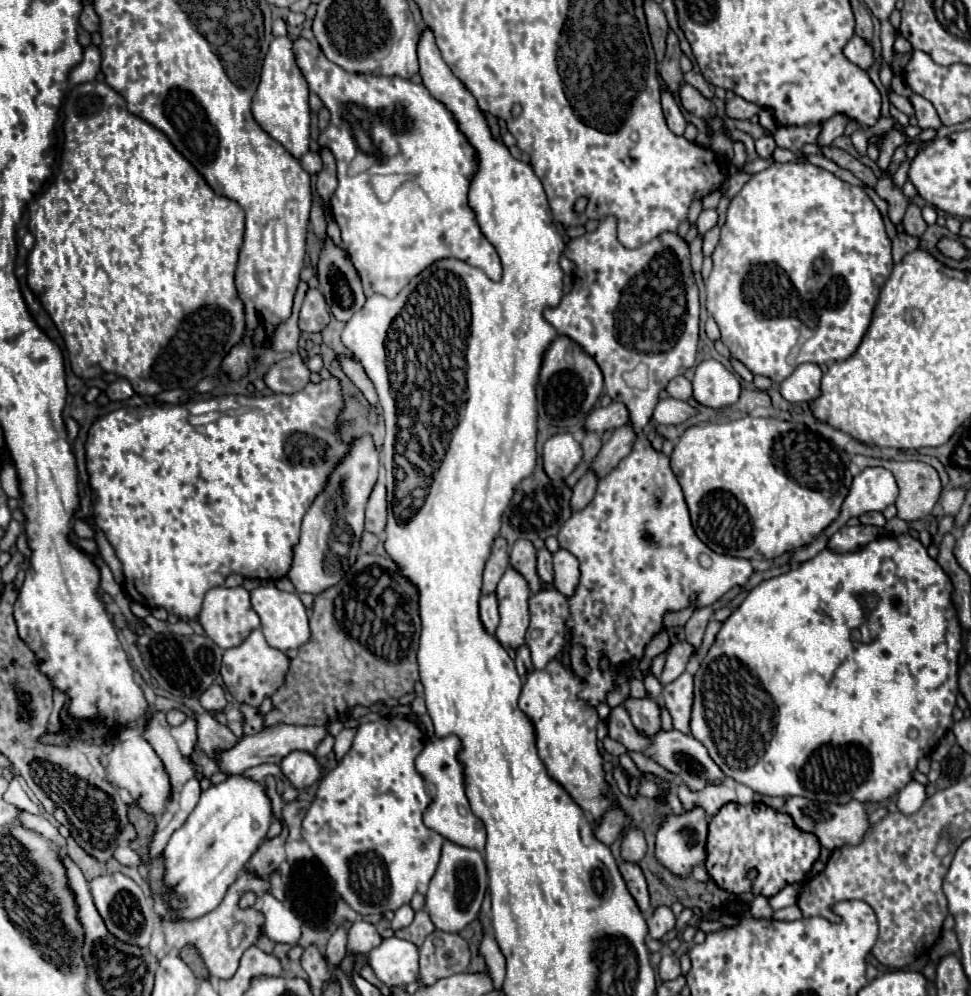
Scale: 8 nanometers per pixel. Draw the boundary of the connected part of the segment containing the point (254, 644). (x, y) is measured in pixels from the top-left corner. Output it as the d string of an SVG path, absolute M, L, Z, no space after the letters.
M253 630L241 646L225 650L221 676L223 676L223 684L227 692L239 704L249 704L253 708L259 708L265 698L273 696L285 684L287 670L289 670L289 658L281 650L271 648L265 642L265 636L261 630Z

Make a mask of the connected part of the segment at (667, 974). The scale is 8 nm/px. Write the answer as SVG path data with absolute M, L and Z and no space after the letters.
M665 954L659 964L659 976L661 980L675 980L681 974L679 958L675 954Z

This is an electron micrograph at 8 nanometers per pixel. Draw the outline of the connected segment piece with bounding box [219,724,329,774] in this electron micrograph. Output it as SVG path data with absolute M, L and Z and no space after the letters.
M279 724L279 726L273 726L273 728L263 728L261 732L253 734L253 736L243 736L239 740L237 746L233 746L231 750L227 752L221 752L219 758L219 768L223 772L229 772L229 774L241 774L245 772L247 768L251 766L259 766L259 764L279 764L287 754L295 752L295 750L303 750L303 752L315 752L317 746L321 744L321 740L329 736L327 728L323 726L287 726L287 724Z

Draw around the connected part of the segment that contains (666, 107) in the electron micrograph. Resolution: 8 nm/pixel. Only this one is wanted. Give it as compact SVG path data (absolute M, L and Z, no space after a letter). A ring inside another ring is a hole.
M665 90L661 92L661 104L663 104L663 112L665 112L665 120L667 120L669 130L671 130L673 134L681 136L681 134L685 132L687 122L685 122L683 114L681 114L679 104L677 104L675 98L673 98L669 92L665 92Z

